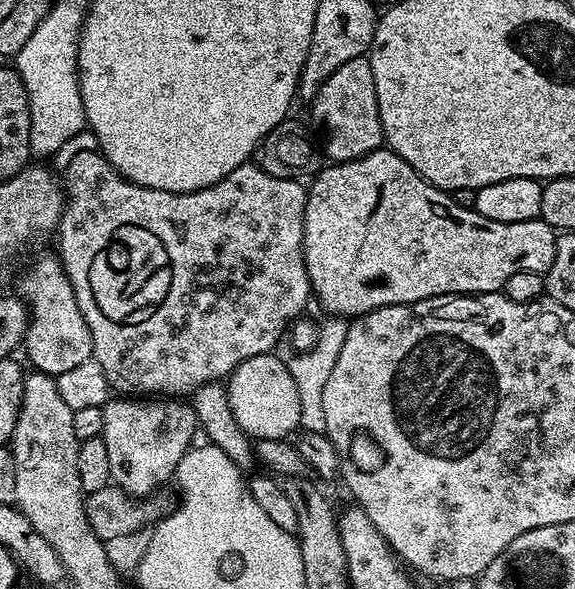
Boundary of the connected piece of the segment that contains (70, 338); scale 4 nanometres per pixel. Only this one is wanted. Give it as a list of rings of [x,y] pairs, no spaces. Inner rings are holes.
[[[56,254],[45,255],[42,259],[37,259],[21,275],[21,280],[17,283],[16,294],[24,299],[31,308],[31,318],[29,327],[25,331],[25,342],[23,351],[29,354],[29,359],[34,364],[36,370],[44,375],[54,377],[67,373],[67,369],[75,369],[75,365],[83,365],[93,354],[93,342],[87,321],[77,304],[77,298],[73,292],[71,281],[67,277],[65,267],[61,264],[60,258]]]

